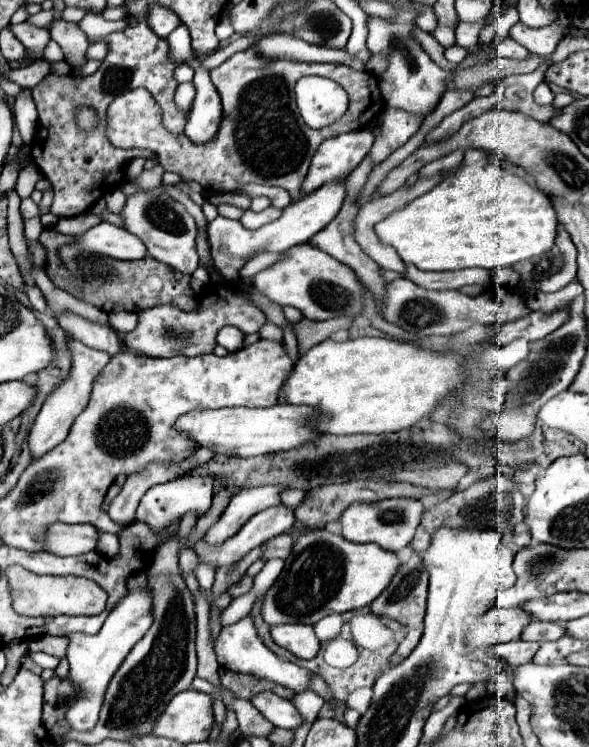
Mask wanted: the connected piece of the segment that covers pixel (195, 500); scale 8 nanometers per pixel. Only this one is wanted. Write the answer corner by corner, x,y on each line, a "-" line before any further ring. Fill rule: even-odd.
188,476
188,478
170,480
170,482
156,484
156,486
148,488
140,500
136,520
144,520
156,532
156,536
160,536
162,542
166,542
168,540
168,528
172,524
176,524
186,512
196,510
198,514
204,514
210,508
210,498
214,494
214,488
212,488
214,482
212,480
214,480
212,476

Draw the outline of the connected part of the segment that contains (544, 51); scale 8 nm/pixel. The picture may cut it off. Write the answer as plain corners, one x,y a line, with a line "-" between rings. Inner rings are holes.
560,14
556,24
548,26
548,28
542,28
542,30
532,30
532,28
524,26
522,22
518,22
518,24
514,24
510,28
510,36
518,44
526,46
530,52
542,54
545,62
550,62
548,55
552,54
556,44
558,44
558,40
562,38
562,28
566,24
570,24
570,22
572,22
572,14

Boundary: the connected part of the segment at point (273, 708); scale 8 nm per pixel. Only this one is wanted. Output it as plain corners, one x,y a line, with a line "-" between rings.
258,692
256,696
250,698
250,702
268,722
272,722
278,728
296,730
304,722
294,704
286,698
276,696
274,692

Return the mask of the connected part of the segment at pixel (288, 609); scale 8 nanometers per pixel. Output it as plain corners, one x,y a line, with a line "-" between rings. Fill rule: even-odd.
304,530
300,534
290,534
294,538
292,554
286,558
286,566
278,576
276,584
266,592
262,618
270,624
316,624
328,614
342,614
354,608
368,606
380,592
390,584
398,572
398,556
380,548
378,544
354,544
344,540
340,534
328,530
-
306,562
306,578
304,578

